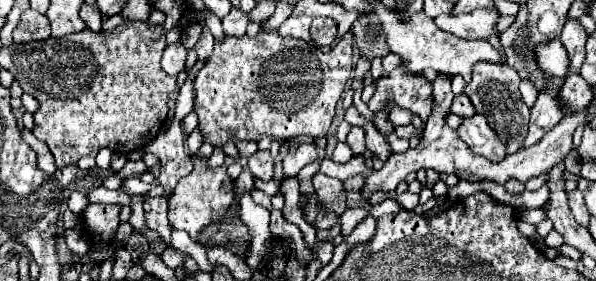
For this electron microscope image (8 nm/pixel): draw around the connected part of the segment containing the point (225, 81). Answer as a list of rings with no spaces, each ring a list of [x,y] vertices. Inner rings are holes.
[[[259,30],[255,38],[249,36],[225,36],[223,42],[215,42],[211,56],[207,58],[205,66],[199,70],[197,78],[193,80],[195,86],[195,112],[199,114],[199,128],[205,136],[205,142],[215,146],[223,146],[231,136],[239,140],[253,140],[257,142],[261,136],[279,138],[279,142],[297,138],[297,136],[325,136],[337,100],[341,98],[345,84],[351,76],[351,42],[353,34],[347,32],[339,44],[335,44],[329,52],[321,52],[311,42],[297,40],[297,38],[283,38],[277,30]]]

